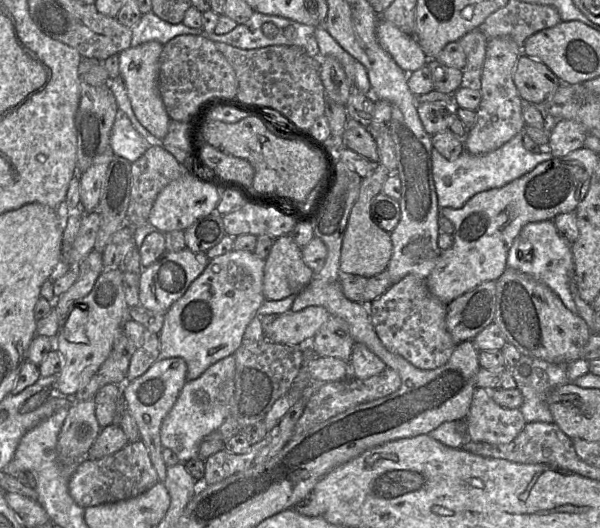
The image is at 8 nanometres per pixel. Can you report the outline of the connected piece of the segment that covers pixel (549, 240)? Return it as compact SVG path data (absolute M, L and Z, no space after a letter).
M553 220L526 224L514 239L507 255L506 265L532 277L549 287L573 314L578 314L570 292L573 257L570 244L559 234Z

